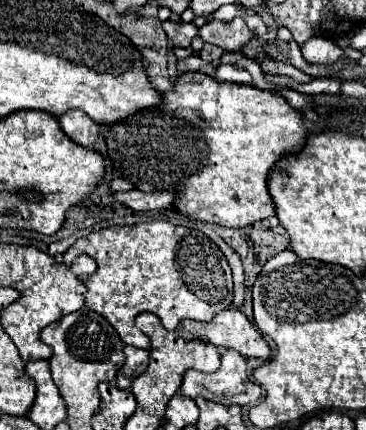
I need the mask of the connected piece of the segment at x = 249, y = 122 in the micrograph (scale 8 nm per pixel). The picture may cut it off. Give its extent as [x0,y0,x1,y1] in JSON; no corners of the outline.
[104,72,308,228]

